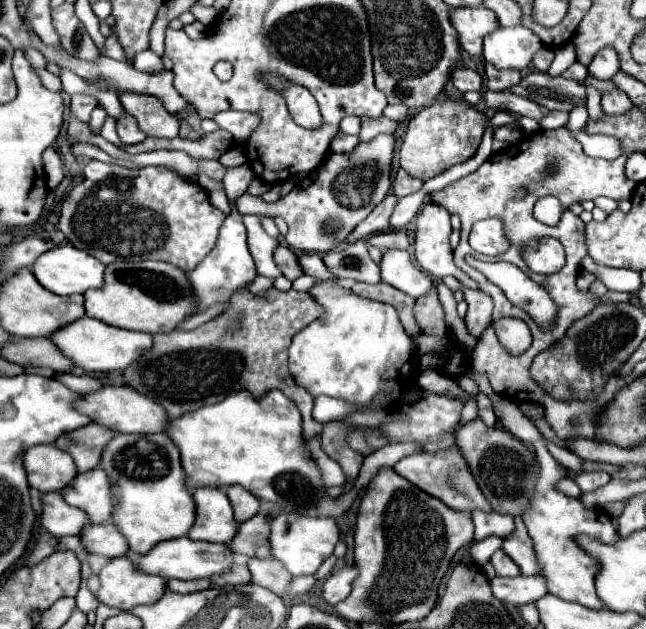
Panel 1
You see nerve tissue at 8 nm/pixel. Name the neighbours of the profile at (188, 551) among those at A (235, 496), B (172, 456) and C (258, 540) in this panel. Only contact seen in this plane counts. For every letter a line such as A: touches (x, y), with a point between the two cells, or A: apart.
A: apart
B: touches (156, 543)
C: touches (231, 550)

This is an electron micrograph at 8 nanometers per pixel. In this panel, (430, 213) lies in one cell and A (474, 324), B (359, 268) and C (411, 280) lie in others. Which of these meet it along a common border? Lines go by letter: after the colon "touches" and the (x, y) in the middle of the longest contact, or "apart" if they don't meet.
A: touches (470, 288)
B: apart
C: touches (420, 267)

